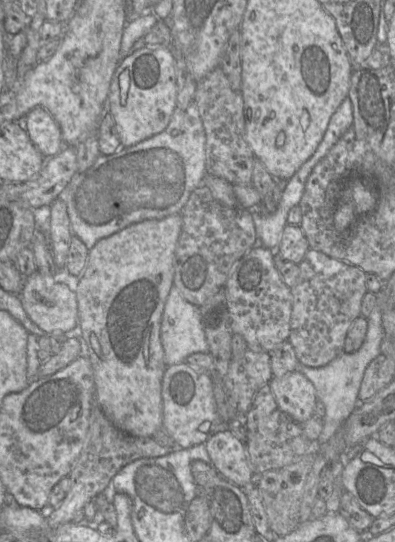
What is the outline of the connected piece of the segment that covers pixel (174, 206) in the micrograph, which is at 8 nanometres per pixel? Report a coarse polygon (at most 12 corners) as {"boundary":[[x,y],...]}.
{"boundary":[[195,102],[57,198],[90,250],[181,213],[206,172]]}

